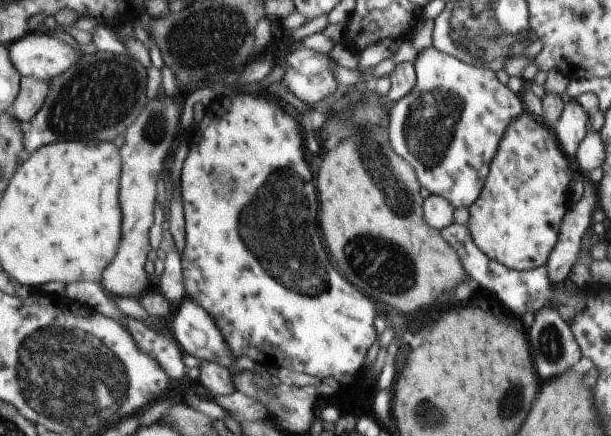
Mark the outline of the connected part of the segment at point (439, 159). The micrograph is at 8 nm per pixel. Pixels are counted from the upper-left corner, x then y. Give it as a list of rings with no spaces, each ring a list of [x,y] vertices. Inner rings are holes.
[[[433,45],[416,56],[415,66],[417,84],[414,91],[397,101],[390,111],[389,139],[396,147],[396,153],[415,167],[421,186],[430,194],[448,199],[456,208],[469,208],[478,201],[487,183],[491,163],[507,135],[508,125],[522,113],[522,103],[508,89],[508,84],[500,83],[492,69],[464,63]]]

